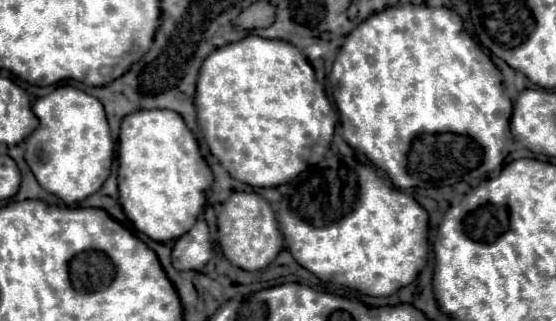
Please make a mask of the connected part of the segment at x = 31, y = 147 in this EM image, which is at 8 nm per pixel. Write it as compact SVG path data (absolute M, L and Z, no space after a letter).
M59 86L51 94L35 100L33 114L39 118L39 126L25 140L25 160L31 168L31 172L35 174L39 186L45 188L47 192L59 196L65 204L81 202L83 198L97 192L111 172L115 155L115 144L109 134L109 124L105 118L103 104L97 98L85 94L83 90L77 90L73 86Z

